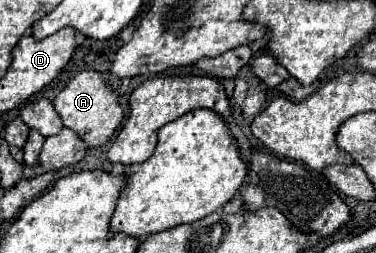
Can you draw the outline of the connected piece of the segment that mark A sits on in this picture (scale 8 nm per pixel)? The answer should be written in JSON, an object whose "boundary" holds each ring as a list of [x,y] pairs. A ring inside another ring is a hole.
{"boundary":[[[91,68],[77,72],[69,80],[69,84],[57,94],[53,104],[63,120],[63,126],[83,136],[89,148],[105,144],[113,136],[113,132],[117,130],[117,126],[123,122],[123,116],[125,116],[123,106],[119,102],[119,92],[111,88],[111,84],[101,76],[101,72],[91,70]]]}

